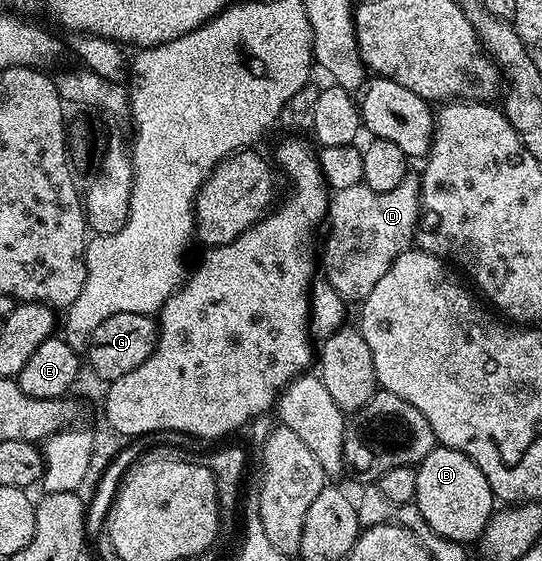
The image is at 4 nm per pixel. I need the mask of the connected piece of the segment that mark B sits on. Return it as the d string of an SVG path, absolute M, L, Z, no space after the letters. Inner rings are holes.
M440 444L416 467L417 496L415 505L425 525L452 542L476 543L485 533L495 509L495 499L487 476L463 452Z

